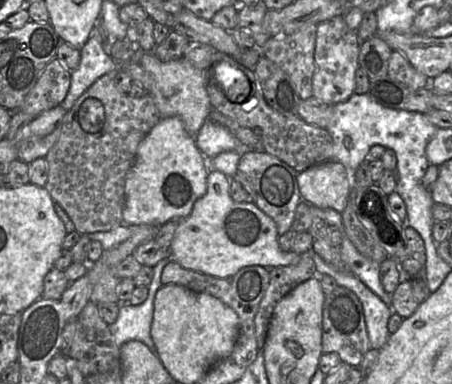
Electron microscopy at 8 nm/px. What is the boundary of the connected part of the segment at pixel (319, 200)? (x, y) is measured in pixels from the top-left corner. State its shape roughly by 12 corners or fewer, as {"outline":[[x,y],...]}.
{"outline":[[338,161],[297,174],[303,201],[340,214],[348,171]]}

